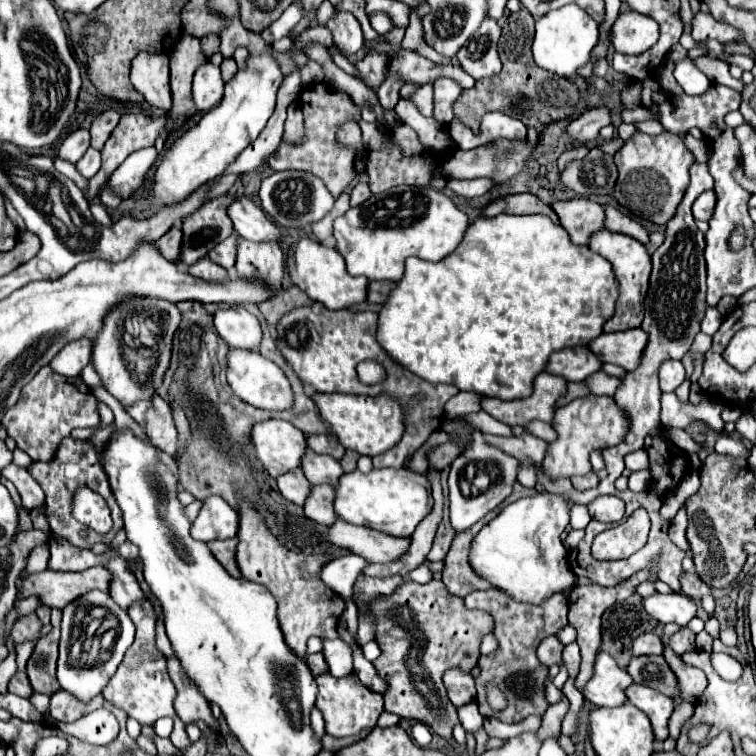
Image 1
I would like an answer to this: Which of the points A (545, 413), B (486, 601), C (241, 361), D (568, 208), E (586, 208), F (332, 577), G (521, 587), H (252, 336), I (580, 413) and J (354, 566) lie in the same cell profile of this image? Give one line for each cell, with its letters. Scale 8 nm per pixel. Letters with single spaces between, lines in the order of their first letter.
A
B
C
D E
F J
G
H
I

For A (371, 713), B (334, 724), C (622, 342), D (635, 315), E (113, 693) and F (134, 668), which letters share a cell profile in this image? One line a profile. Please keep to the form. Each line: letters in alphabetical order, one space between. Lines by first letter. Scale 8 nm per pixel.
A B
C
D
E F

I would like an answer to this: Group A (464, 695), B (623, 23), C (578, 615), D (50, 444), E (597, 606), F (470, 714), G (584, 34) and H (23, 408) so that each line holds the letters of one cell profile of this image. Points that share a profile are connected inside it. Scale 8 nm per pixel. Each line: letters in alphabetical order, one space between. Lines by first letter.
A
B
C E
D H
F
G

